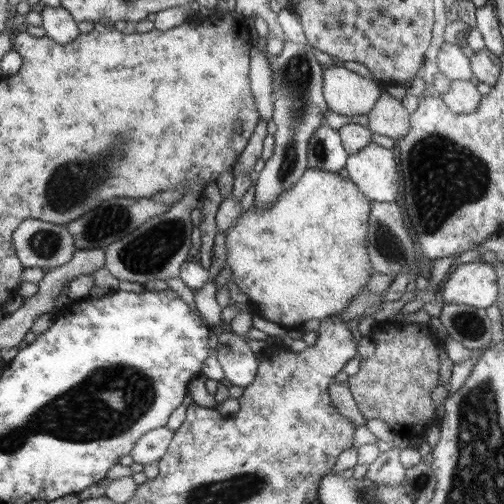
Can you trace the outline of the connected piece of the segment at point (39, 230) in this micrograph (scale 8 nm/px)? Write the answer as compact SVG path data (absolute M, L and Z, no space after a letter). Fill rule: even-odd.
M27 219L16 229L15 251L26 268L47 271L68 264L77 248L66 225Z

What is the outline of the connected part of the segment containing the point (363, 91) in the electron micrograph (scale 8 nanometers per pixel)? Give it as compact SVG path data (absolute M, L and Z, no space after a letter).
M339 66L323 71L323 97L327 108L342 116L368 115L382 94L380 80L372 81Z

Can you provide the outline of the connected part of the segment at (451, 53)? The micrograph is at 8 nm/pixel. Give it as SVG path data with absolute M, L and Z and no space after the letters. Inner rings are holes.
M446 43L437 54L438 70L451 81L470 81L473 78L471 60L463 53L460 44Z

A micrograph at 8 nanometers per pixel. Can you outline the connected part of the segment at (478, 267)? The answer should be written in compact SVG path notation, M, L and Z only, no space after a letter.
M482 260L458 265L442 284L441 297L446 305L469 304L486 309L499 300L497 272Z

